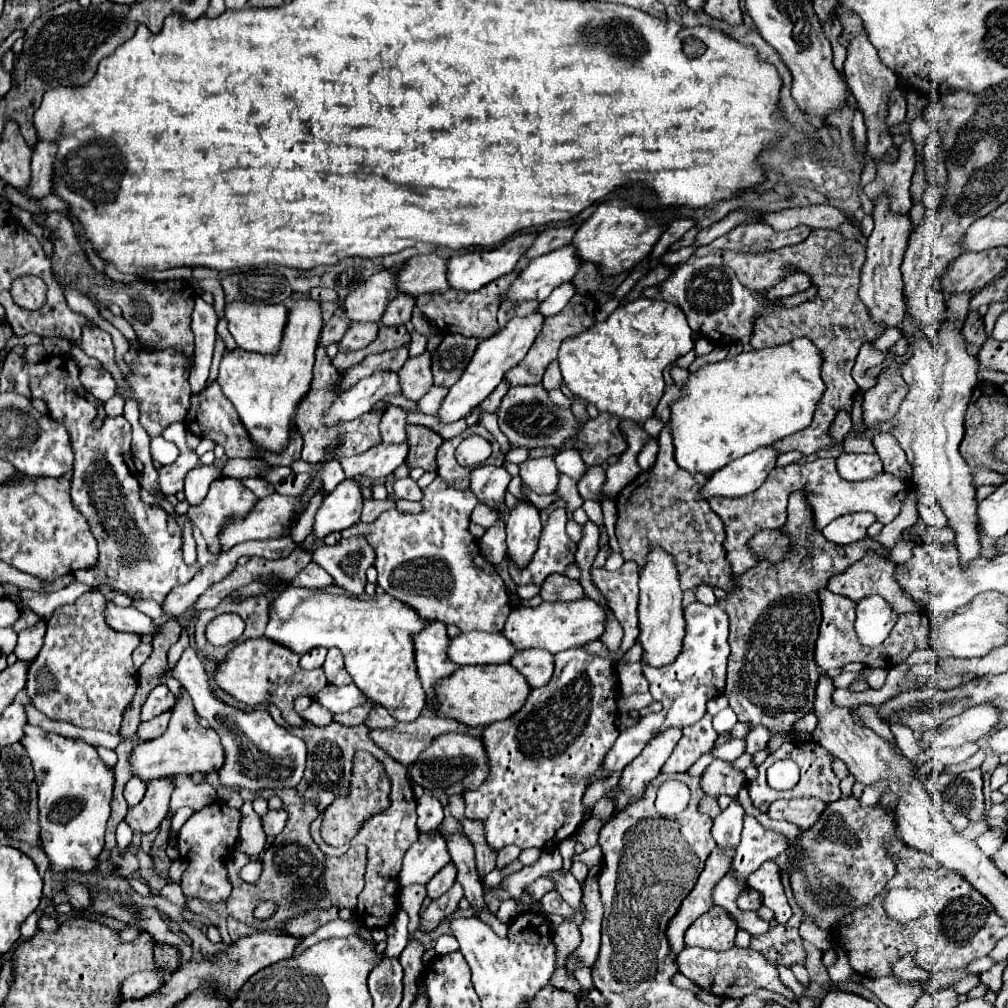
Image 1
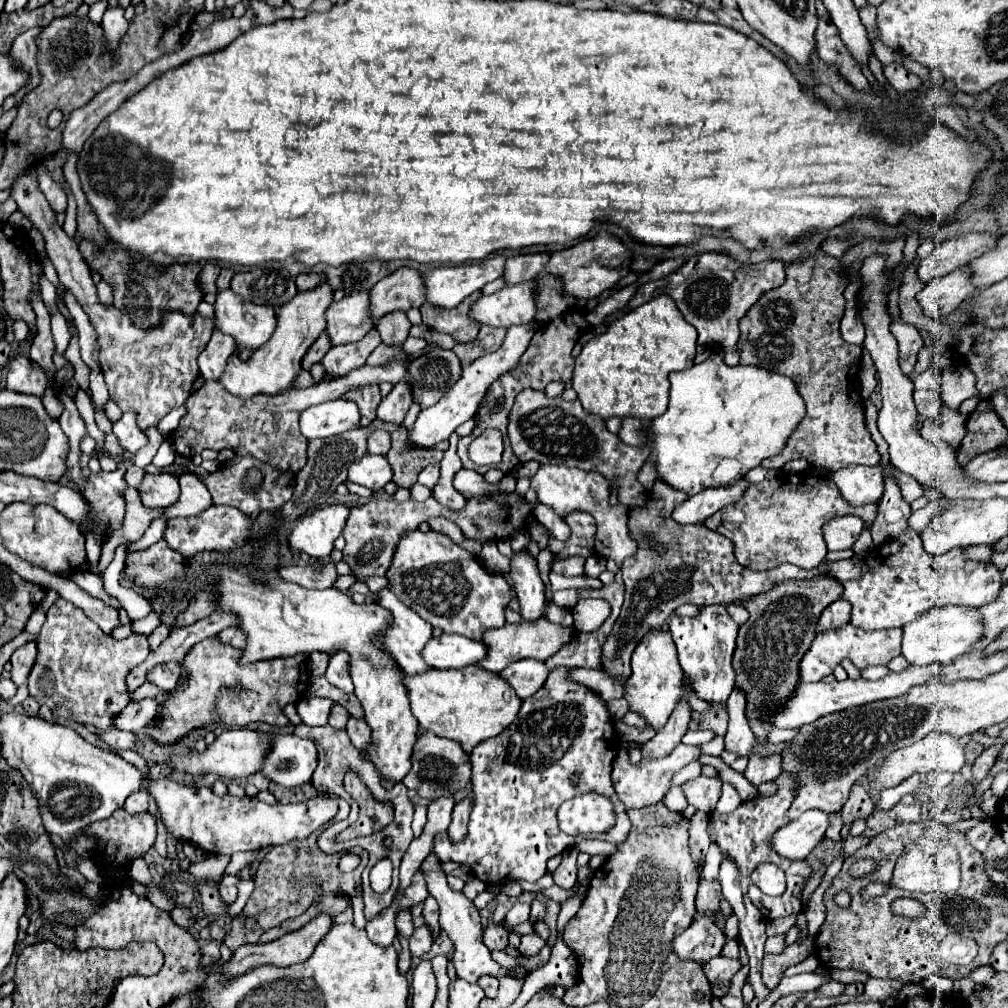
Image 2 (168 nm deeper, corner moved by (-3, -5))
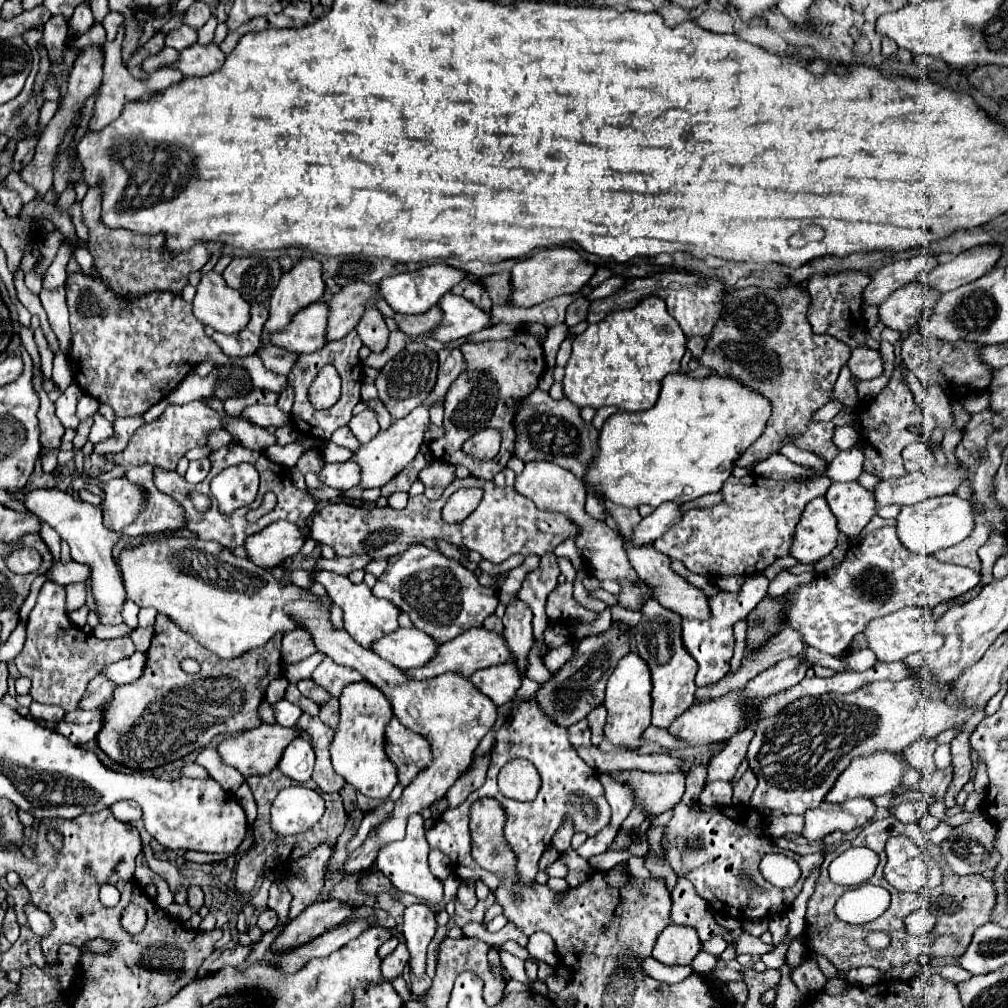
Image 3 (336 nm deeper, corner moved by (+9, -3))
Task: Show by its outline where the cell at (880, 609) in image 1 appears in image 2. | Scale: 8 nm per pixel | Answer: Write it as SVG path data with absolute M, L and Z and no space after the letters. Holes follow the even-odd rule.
M905 532L901 536L897 536L895 540L889 540L885 544L881 544L879 548L875 548L869 556L867 562L871 566L871 570L861 578L861 580L849 580L843 582L845 592L841 598L849 600L853 604L853 612L851 612L851 624L855 624L857 628L863 630L887 630L887 628L901 628L911 620L917 620L919 616L927 614L929 610L937 608L937 606L985 606L989 602L995 602L1001 594L1003 588L1003 580L1001 580L1001 570L991 564L991 562L975 562L969 560L965 556L963 548L953 548L947 554L941 556L933 556L927 554L923 548L923 542L919 538L917 532Z

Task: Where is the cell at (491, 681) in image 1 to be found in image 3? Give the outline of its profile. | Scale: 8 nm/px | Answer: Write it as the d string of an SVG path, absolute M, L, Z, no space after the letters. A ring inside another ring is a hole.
M321 596L319 600L291 600L285 604L285 614L291 616L297 626L307 630L315 642L315 648L323 652L325 656L333 658L341 666L349 666L365 676L367 682L377 686L385 696L389 696L393 716L415 734L423 736L433 754L433 762L417 774L409 782L409 786L403 788L403 796L395 802L393 816L375 830L375 834L369 834L367 840L351 852L351 856L345 860L343 866L337 870L343 876L359 874L367 870L375 862L375 850L379 850L379 842L395 842L405 838L405 822L409 814L421 814L427 810L433 802L441 800L447 790L459 780L459 776L467 770L471 764L473 752L479 746L481 738L491 730L491 726L497 720L497 708L495 704L485 696L479 694L479 690L473 690L471 682L459 674L441 674L437 678L429 678L423 682L411 682L403 670L395 670L389 662L383 662L383 658L375 658L371 650L359 646L345 630L337 630L331 624L331 600L327 596Z

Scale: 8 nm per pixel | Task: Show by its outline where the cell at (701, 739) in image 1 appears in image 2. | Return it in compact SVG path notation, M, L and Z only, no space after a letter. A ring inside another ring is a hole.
M679 744L675 748L675 752L671 752L671 756L665 756L663 760L645 760L645 762L639 762L639 764L629 764L627 754L619 752L617 758L615 758L615 764L613 764L613 774L611 774L617 798L623 802L623 806L627 810L659 802L669 792L675 772L679 772L683 766L687 766L693 760L697 760L699 756L701 756L701 748L699 746Z

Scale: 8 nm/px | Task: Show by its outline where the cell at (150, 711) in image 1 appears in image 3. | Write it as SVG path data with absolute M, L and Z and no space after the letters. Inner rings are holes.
M71 710L57 722L55 732L63 734L71 744L83 744L95 738L103 720L103 710Z

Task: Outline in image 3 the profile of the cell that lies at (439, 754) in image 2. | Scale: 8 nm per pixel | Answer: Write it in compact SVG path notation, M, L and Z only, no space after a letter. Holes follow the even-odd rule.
M391 718L385 730L385 752L397 766L399 784L407 786L423 766L431 764L431 750L425 738L407 730L397 718Z

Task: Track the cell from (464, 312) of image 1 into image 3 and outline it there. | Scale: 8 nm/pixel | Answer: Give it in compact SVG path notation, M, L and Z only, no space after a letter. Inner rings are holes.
M433 306L431 310L427 310L425 314L419 314L419 316L395 314L395 322L397 322L397 328L401 332L405 332L409 338L417 338L417 336L433 330L439 324L439 318L441 316L443 314L441 314L439 306Z

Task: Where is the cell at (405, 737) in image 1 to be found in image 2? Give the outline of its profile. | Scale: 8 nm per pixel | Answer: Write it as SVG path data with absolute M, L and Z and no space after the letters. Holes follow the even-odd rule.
M349 718L347 722L347 734L351 736L351 742L361 750L369 748L373 744L373 738L371 738L371 728L367 726L365 720L357 720L357 718Z

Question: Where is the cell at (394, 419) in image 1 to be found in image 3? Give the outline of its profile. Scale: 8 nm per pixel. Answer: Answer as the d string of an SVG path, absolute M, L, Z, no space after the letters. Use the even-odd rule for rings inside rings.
M347 426L335 430L333 436L331 436L331 442L335 442L337 446L345 446L345 448L349 448L353 452L359 448L359 442L355 442L355 438L351 438L351 432L347 430Z

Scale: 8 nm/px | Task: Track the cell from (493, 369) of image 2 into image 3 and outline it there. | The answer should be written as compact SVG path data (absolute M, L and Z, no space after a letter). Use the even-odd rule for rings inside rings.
M419 406L411 414L407 414L407 418L393 422L387 430L379 430L371 442L367 442L357 450L355 462L359 464L361 470L361 482L357 484L357 488L361 490L381 488L387 482L391 482L391 478L395 478L395 474L399 474L417 456L427 428L429 428L429 406Z

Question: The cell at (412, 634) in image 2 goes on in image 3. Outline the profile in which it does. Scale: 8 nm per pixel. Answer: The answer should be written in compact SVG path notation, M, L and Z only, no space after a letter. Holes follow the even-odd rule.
M317 570L313 574L313 580L319 582L327 590L327 596L333 600L333 604L337 604L343 610L343 628L355 638L357 644L367 648L371 642L375 642L375 638L381 638L383 634L389 634L391 630L399 628L397 606L393 606L385 598L373 596L373 592L363 582L353 584L347 576L339 576L339 574L333 574L327 570Z

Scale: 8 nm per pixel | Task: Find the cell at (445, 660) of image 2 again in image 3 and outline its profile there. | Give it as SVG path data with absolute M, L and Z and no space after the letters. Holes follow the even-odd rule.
M397 628L391 634L381 636L371 644L371 650L393 666L407 670L415 666L423 666L435 656L435 642L427 638L421 630L415 628Z

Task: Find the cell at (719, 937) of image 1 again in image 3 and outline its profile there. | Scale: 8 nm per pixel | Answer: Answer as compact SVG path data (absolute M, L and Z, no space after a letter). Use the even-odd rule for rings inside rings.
M669 924L655 940L653 958L667 966L687 966L701 950L701 940L691 926Z

